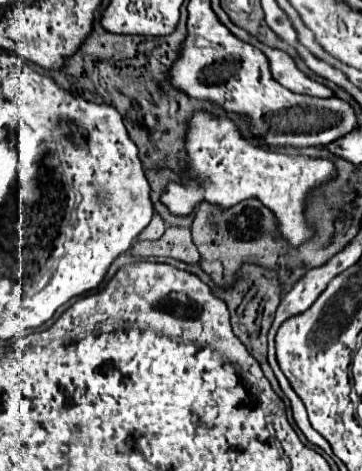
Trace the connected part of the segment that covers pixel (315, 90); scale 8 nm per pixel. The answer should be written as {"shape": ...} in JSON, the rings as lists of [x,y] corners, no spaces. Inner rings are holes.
{"shape":[[[224,18],[224,26],[226,26],[236,38],[240,38],[240,40],[244,40],[244,42],[256,46],[256,48],[260,48],[260,50],[268,56],[272,78],[274,78],[278,84],[286,86],[288,90],[292,90],[292,92],[296,92],[296,94],[304,94],[304,96],[314,96],[314,98],[330,98],[330,96],[332,96],[332,90],[330,90],[330,88],[326,88],[326,86],[320,84],[320,82],[310,80],[306,74],[302,74],[302,72],[296,68],[294,60],[292,60],[286,52],[264,46],[262,42],[258,42],[256,38],[252,38],[246,30],[242,30],[242,28],[238,28],[238,26],[232,26],[230,18]]]}

